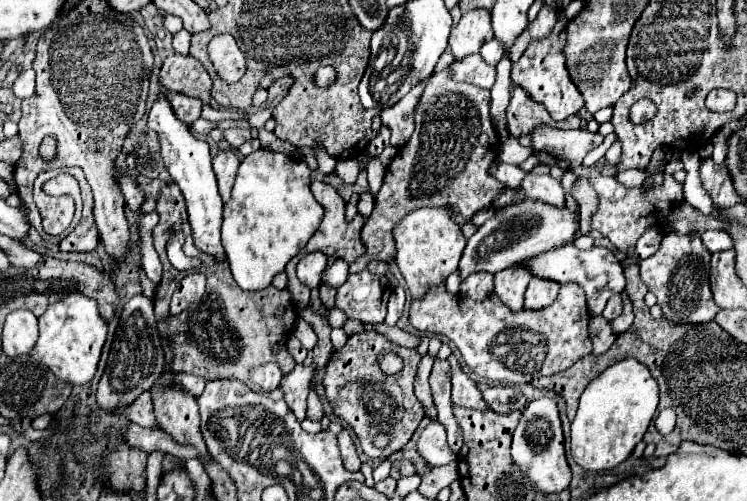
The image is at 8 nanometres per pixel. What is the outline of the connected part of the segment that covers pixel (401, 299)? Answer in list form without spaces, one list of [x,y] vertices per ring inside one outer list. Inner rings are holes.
[[[403,287],[393,289],[387,305],[387,315],[384,323],[387,326],[395,326],[399,321],[406,302],[406,292]]]

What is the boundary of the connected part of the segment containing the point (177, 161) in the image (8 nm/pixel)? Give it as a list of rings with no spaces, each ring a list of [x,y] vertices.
[[[167,93],[157,95],[157,99],[153,101],[147,125],[149,125],[149,129],[153,129],[159,135],[163,165],[167,167],[171,179],[183,191],[183,197],[187,201],[187,213],[189,213],[189,223],[191,223],[191,229],[193,229],[195,245],[201,251],[211,253],[215,259],[223,259],[225,257],[225,251],[221,247],[223,201],[221,201],[221,195],[217,191],[217,181],[215,181],[215,173],[213,173],[213,167],[211,167],[209,145],[203,139],[193,137],[189,127],[185,123],[181,123],[177,119],[177,115],[173,115],[173,107],[169,107]]]

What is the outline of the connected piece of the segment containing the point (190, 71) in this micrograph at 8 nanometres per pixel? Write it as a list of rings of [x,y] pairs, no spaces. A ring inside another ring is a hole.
[[[173,53],[163,61],[159,81],[167,91],[177,91],[189,97],[199,97],[203,101],[203,119],[207,121],[244,120],[245,115],[236,111],[213,111],[209,105],[209,91],[212,79],[201,65],[201,61],[193,59],[193,55],[177,55]]]

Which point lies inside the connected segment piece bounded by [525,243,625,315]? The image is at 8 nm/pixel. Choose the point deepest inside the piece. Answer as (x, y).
(598, 271)

